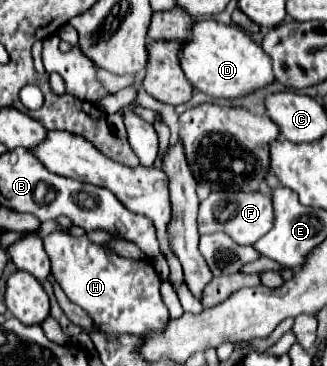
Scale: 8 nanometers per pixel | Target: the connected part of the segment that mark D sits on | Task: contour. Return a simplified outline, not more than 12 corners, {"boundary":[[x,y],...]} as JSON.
{"boundary":[[196,20],[180,68],[228,100],[274,80],[266,52],[238,26]]}

